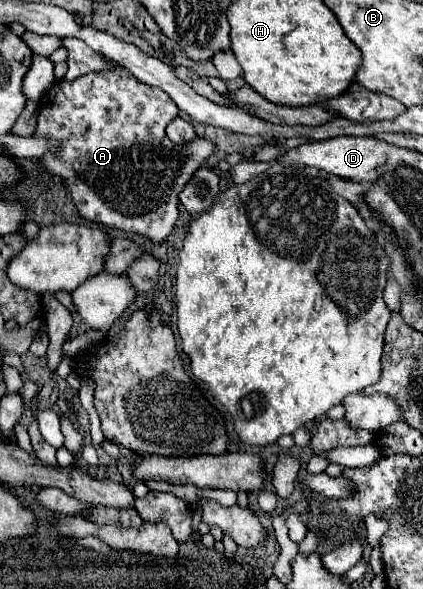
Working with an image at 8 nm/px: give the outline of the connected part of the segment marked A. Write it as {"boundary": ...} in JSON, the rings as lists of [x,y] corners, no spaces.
{"boundary":[[[116,67],[114,71],[88,73],[74,81],[56,81],[56,85],[42,97],[34,135],[56,137],[62,141],[62,151],[58,155],[46,155],[44,165],[48,171],[64,177],[70,197],[82,217],[160,243],[172,233],[178,219],[178,193],[190,181],[192,173],[206,163],[206,157],[214,149],[210,141],[198,136],[192,141],[192,149],[176,149],[170,143],[165,129],[178,112],[177,105],[162,89],[144,85],[132,77],[128,69]]]}

